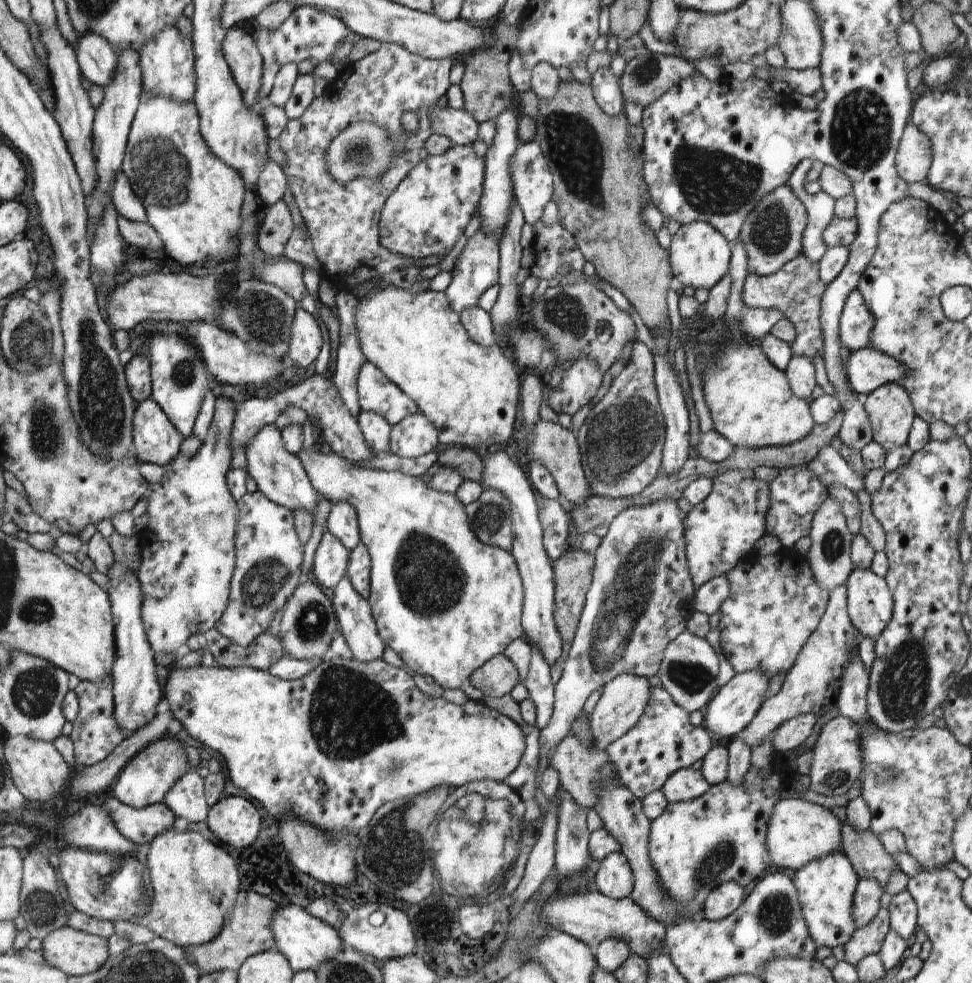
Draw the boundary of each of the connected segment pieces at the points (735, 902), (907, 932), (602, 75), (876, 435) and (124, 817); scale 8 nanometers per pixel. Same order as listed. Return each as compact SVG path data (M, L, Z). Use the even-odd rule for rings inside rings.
M736 882L721 884L706 896L702 918L719 921L732 914L744 902L744 889Z
M907 890L891 897L889 910L889 927L898 933L905 941L918 930L917 906Z
M610 67L598 70L591 76L591 89L598 106L611 117L624 112L625 98L621 84L612 74Z
M888 383L863 398L873 430L873 440L889 451L907 444L915 412L907 390Z
M114 797L107 799L104 807L113 818L117 828L136 846L148 844L158 835L174 830L176 814L164 802L135 809Z

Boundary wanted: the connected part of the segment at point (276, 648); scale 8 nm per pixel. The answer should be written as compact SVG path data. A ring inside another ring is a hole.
M210 629L204 634L205 650L212 653L218 667L248 667L269 671L274 663L288 656L278 637L262 633L248 647L231 643L218 629Z

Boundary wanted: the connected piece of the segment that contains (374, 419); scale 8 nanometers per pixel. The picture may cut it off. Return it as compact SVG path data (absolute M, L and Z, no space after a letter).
M360 411L357 417L357 423L364 433L366 444L373 450L373 454L381 456L390 450L392 426L385 417L372 411Z

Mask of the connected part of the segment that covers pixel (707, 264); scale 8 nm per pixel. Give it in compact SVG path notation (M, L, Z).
M696 222L681 225L671 240L669 263L673 277L690 288L709 291L718 281L729 274L731 248L729 242L710 224Z

